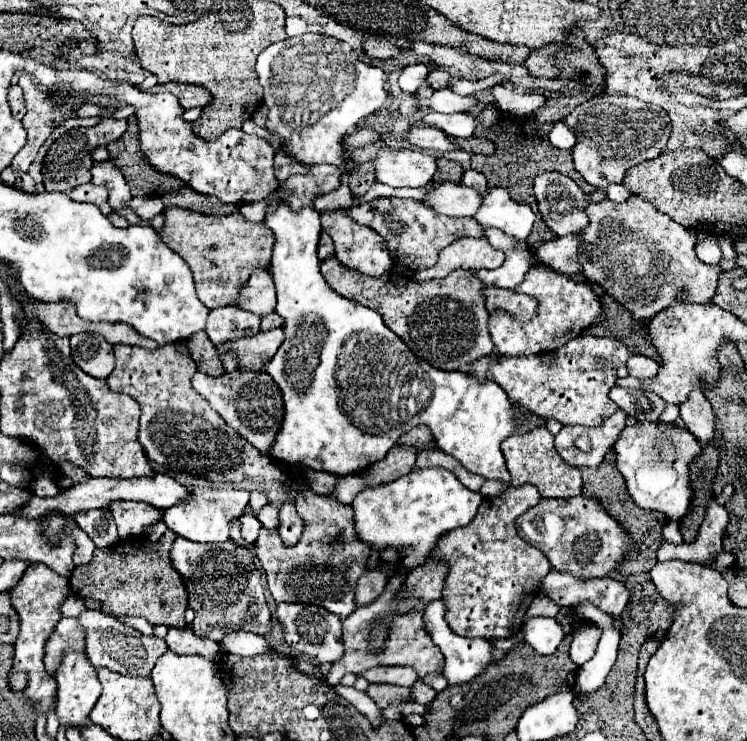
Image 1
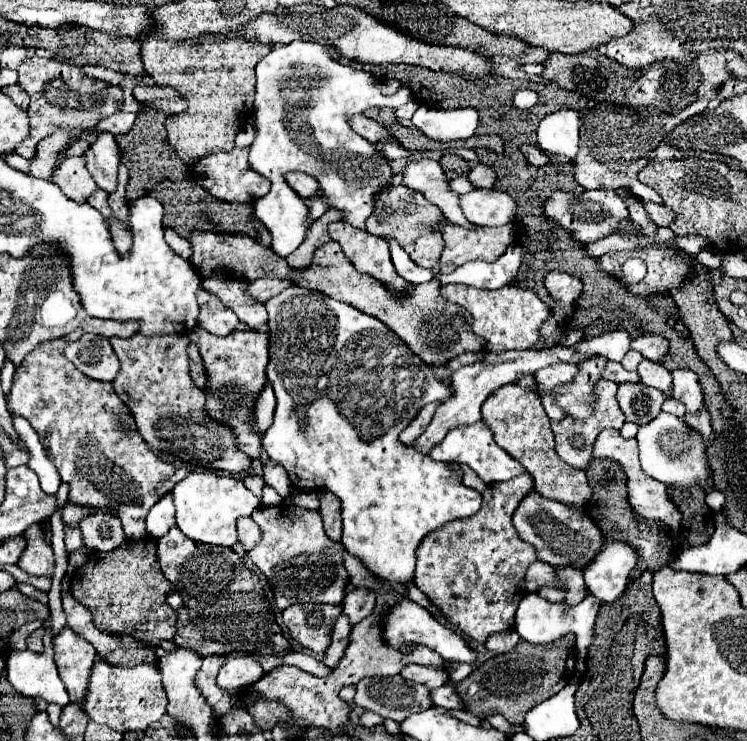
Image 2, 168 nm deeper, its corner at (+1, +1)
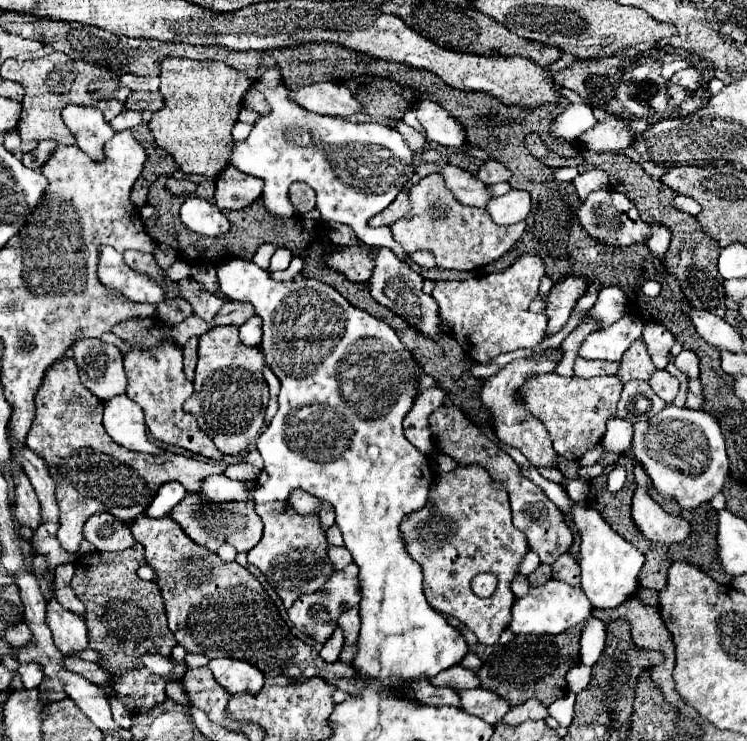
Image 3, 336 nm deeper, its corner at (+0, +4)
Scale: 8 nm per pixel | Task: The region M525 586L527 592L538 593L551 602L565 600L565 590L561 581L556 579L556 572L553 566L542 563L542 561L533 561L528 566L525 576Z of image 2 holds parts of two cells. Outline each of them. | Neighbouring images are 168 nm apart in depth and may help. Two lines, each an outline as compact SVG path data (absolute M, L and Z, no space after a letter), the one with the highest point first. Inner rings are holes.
M533 561L528 566L525 576L525 586L527 592L536 593L538 588L543 585L552 585L563 589L561 581L556 579L556 572L553 566L542 563L542 561Z
M543 585L540 586L537 590L538 595L540 597L544 597L551 602L559 602L565 600L565 590L558 589L558 587L552 585Z

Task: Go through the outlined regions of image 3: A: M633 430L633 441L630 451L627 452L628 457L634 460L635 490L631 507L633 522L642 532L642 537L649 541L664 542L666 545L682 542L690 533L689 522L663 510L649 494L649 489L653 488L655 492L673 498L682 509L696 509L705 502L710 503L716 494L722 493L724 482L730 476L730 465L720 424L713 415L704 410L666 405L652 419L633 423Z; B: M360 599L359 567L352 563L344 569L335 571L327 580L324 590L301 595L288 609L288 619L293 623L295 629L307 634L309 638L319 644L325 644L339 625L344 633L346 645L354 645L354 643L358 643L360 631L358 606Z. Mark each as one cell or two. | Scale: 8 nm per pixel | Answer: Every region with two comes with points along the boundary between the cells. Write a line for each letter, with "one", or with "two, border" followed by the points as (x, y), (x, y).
A: two, border (629, 451), (641, 465), (651, 487)
B: two, border (357, 605), (349, 607), (337, 619), (338, 624)

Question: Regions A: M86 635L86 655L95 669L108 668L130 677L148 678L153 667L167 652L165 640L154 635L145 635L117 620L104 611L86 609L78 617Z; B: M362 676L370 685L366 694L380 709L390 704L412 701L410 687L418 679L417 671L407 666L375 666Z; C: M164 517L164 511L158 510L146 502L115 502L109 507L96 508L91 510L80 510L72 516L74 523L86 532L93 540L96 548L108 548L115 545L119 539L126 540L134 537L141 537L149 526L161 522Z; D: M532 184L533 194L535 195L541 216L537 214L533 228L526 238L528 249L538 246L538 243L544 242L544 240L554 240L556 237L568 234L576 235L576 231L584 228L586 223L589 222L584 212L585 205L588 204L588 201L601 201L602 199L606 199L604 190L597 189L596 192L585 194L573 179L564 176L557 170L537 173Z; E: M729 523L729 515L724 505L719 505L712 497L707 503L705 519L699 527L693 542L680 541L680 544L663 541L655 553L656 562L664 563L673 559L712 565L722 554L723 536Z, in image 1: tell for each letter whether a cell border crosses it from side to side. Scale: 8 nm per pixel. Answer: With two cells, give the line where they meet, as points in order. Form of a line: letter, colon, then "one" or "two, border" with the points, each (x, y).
A: one
B: two, border (370, 685), (388, 683), (409, 687)
C: two, border (109, 507), (114, 523), (119, 538)
D: two, border (541, 215), (544, 224), (556, 236)
E: one

